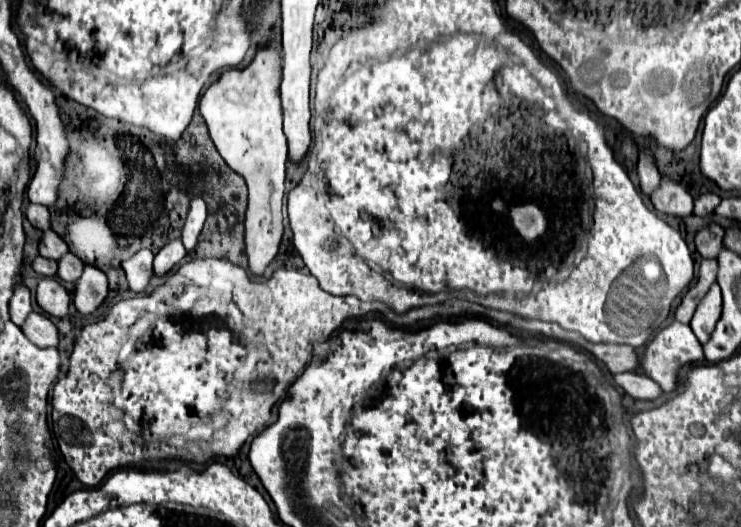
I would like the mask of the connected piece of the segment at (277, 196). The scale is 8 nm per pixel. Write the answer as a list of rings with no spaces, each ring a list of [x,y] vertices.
[[[275,42],[263,44],[247,68],[225,70],[199,100],[199,112],[209,128],[209,136],[221,158],[241,174],[249,188],[249,206],[245,212],[245,254],[249,272],[263,276],[271,260],[279,252],[283,238],[283,196],[285,196],[285,164],[287,140],[281,128],[281,96],[283,50]]]

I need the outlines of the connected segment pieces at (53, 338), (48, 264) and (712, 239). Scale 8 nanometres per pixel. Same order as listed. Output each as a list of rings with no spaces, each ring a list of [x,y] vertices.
[[[33,312],[27,318],[27,322],[25,322],[25,326],[21,330],[39,348],[49,348],[49,346],[57,348],[59,346],[59,330],[45,314]]]
[[[37,256],[37,258],[33,260],[33,270],[35,270],[39,276],[43,276],[43,278],[55,278],[55,276],[57,276],[55,268],[57,268],[57,262],[55,262],[55,260],[47,260],[47,258],[43,258],[43,256]]]
[[[711,224],[709,228],[703,228],[695,236],[695,246],[703,258],[717,258],[719,248],[723,248],[723,236],[725,230],[717,224]]]

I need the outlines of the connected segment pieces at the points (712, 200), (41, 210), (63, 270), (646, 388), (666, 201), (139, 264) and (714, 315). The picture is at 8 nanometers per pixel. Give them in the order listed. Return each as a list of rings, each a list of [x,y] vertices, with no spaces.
[[[711,192],[699,196],[699,198],[695,200],[695,214],[701,216],[701,218],[713,214],[713,210],[719,206],[719,200],[721,200],[721,198],[719,198],[717,194],[711,194]]]
[[[29,204],[27,208],[27,220],[39,228],[39,230],[49,230],[51,228],[51,220],[49,220],[49,210],[45,206],[39,206],[39,204]]]
[[[69,252],[59,260],[59,278],[63,282],[75,284],[75,280],[79,280],[79,274],[83,274],[83,266],[85,264],[75,254]]]
[[[627,372],[627,374],[617,374],[613,376],[613,380],[635,400],[657,400],[663,390],[659,388],[659,384],[655,384],[649,376],[645,374],[635,374],[635,372]]]
[[[661,178],[661,186],[657,192],[653,192],[651,202],[653,202],[655,210],[665,214],[665,216],[687,218],[693,214],[691,194],[669,178]]]
[[[139,250],[133,258],[125,260],[121,266],[127,274],[127,282],[129,282],[131,292],[143,294],[153,278],[153,252]]]
[[[713,284],[709,294],[697,306],[695,316],[691,320],[691,330],[701,344],[705,344],[709,340],[711,332],[715,330],[715,324],[719,322],[719,316],[721,316],[721,304],[723,304],[721,302],[721,290],[717,284]]]

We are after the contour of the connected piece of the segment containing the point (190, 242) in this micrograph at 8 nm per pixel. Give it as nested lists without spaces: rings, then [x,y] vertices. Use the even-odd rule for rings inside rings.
[[[193,198],[187,220],[185,220],[185,226],[183,226],[183,236],[181,236],[181,242],[183,242],[187,252],[193,252],[193,248],[197,244],[197,238],[199,238],[199,232],[203,228],[205,216],[207,216],[207,208],[205,208],[203,198]]]

